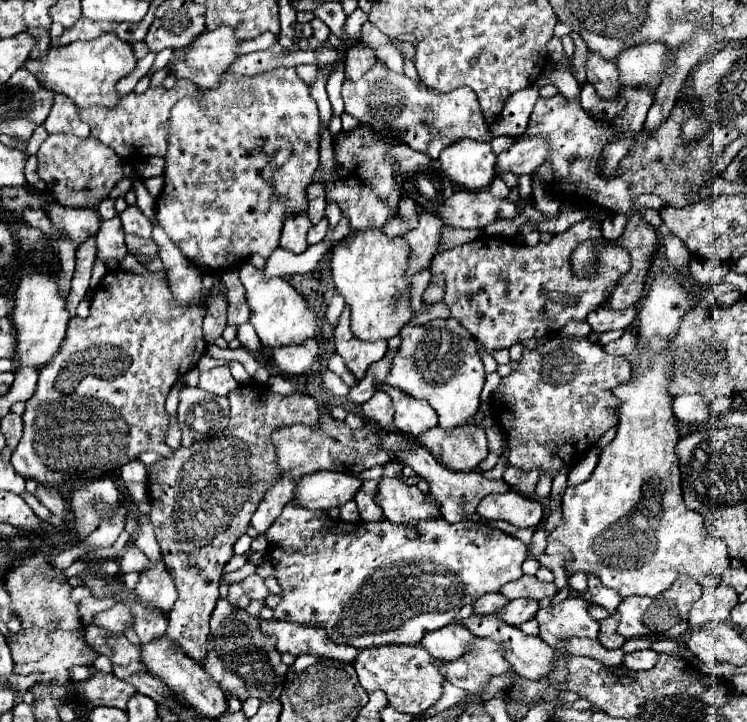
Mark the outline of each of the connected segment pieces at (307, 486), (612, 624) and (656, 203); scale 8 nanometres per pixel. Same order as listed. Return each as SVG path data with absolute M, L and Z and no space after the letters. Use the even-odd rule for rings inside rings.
M317 472L301 478L295 486L295 502L311 510L329 510L343 506L355 498L355 490L363 484L347 472Z
M617 612L607 616L607 618L603 618L603 620L599 620L599 624L601 624L601 630L599 630L599 638L597 640L605 648L619 648L625 642L625 638L621 634L617 634L617 624L619 624L619 614Z
M643 194L635 199L631 213L634 214L637 208L655 208L659 210L663 206L665 206L665 203L657 195Z

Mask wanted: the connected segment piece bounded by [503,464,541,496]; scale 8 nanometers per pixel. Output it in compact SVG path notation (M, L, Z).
M511 464L505 466L505 474L503 478L511 484L511 486L517 486L517 490L521 494L527 494L531 496L535 492L535 484L539 482L539 476L541 476L541 468L535 468L535 470L529 470L529 472L523 472L521 468L515 468Z

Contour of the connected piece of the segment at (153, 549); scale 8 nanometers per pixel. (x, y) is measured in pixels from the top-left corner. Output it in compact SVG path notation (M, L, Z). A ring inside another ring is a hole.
M139 516L139 530L137 530L137 538L135 538L135 546L151 560L151 562L161 562L161 550L159 544L155 540L153 534L153 524L149 522L147 516Z

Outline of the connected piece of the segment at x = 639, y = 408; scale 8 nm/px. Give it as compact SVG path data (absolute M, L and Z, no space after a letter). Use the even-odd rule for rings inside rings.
M659 274L649 292L643 298L641 312L639 312L639 336L645 342L645 350L639 354L639 362L635 364L635 376L629 384L619 386L615 396L623 402L619 408L619 424L617 436L609 442L601 454L599 462L589 480L577 486L567 486L563 494L563 520L561 524L549 534L549 538L561 540L575 556L573 564L565 564L573 572L595 572L599 574L601 582L609 588L619 590L623 598L627 596L659 596L663 590L671 588L679 572L689 574L695 578L703 588L713 588L721 584L721 574L729 568L729 554L725 550L723 540L711 540L705 536L703 518L697 512L687 510L681 494L681 474L679 474L679 460L675 454L675 446L679 440L675 428L675 416L671 412L671 396L667 394L665 384L669 384L667 374L669 366L673 364L673 356L669 350L655 354L651 350L651 338L663 336L669 342L673 340L679 322L687 310L695 306L693 296L689 296L679 280L669 274Z

